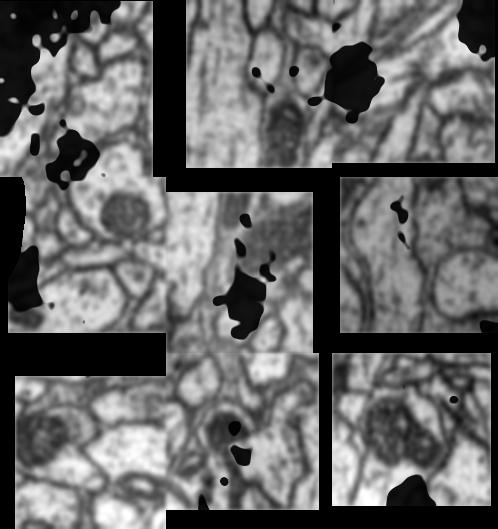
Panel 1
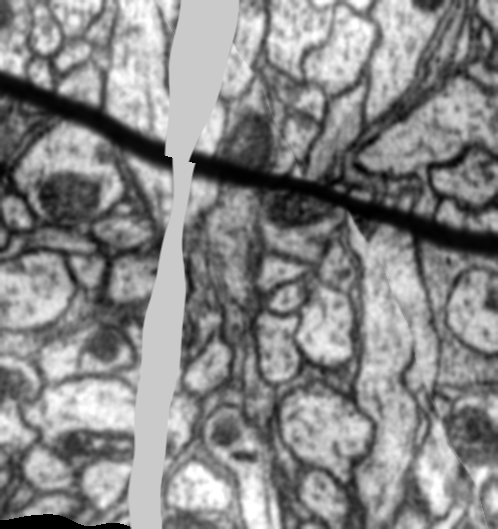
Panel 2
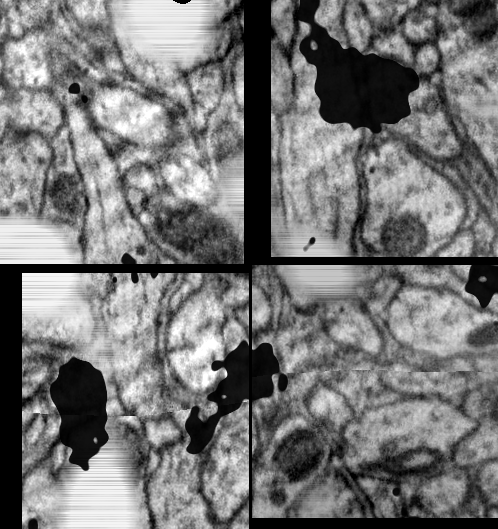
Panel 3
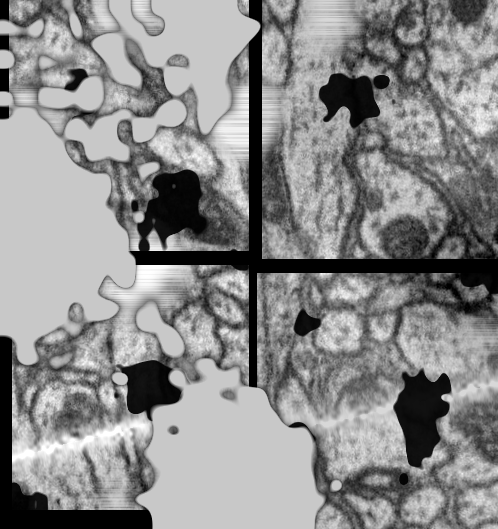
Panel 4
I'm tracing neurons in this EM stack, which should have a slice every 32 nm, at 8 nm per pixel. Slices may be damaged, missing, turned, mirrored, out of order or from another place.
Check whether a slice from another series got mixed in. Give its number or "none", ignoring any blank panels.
none

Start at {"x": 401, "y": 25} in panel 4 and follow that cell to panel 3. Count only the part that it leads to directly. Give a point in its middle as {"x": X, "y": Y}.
{"x": 418, "y": 29}

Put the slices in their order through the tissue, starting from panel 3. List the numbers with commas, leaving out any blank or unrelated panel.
3, 1, 2, 4

